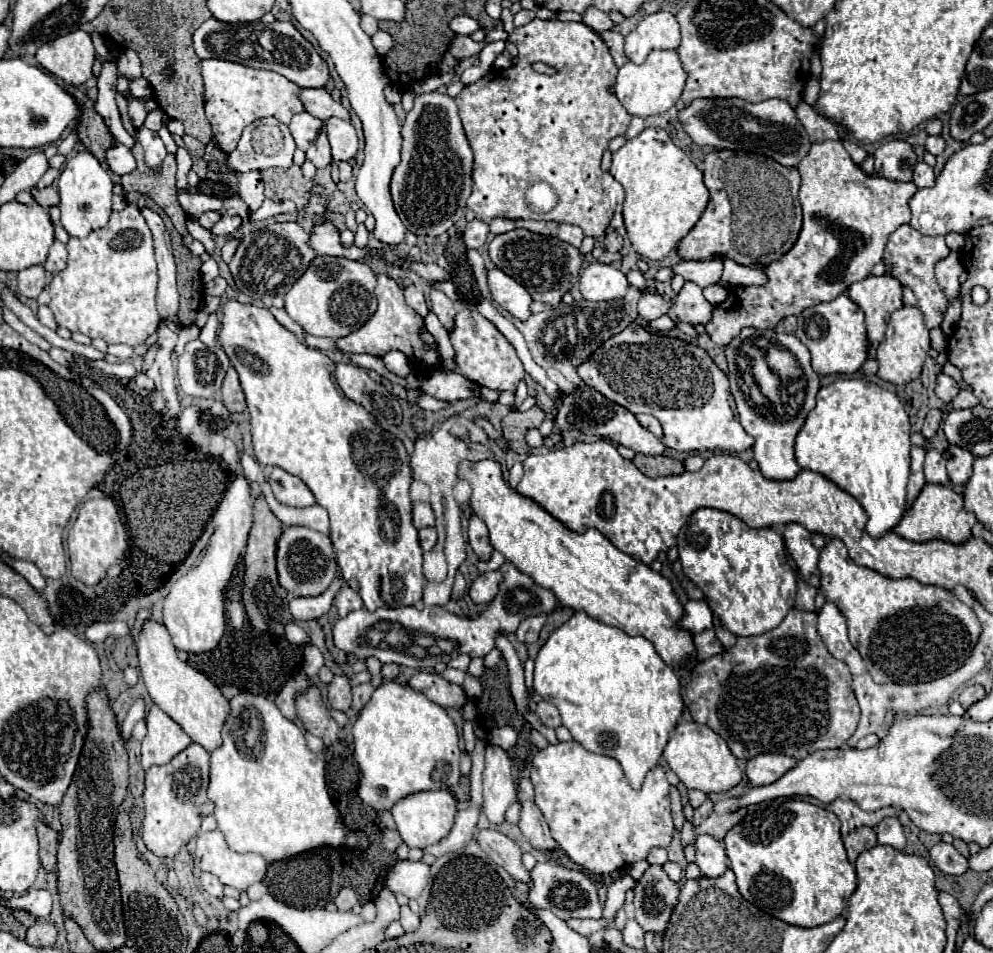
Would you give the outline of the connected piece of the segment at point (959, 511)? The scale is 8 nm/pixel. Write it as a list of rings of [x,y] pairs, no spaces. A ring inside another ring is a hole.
[[[929,483],[923,487],[923,491],[919,493],[913,507],[905,511],[901,523],[893,531],[909,541],[943,539],[943,541],[959,545],[959,543],[965,543],[971,539],[971,529],[975,523],[977,523],[975,515],[971,511],[965,511],[965,507],[963,507],[963,495],[955,493],[951,487]]]

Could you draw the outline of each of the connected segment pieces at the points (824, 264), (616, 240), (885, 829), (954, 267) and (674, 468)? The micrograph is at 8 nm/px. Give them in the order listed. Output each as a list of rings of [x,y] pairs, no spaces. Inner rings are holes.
[[[823,141],[813,143],[807,157],[799,163],[801,173],[801,189],[799,189],[799,201],[803,207],[803,229],[799,233],[799,239],[791,247],[789,253],[785,253],[779,261],[765,267],[765,273],[769,281],[761,287],[731,287],[729,297],[715,307],[713,319],[705,325],[709,337],[717,345],[727,345],[733,337],[739,335],[743,327],[755,327],[755,329],[775,329],[775,325],[789,315],[801,315],[807,307],[813,307],[823,301],[831,301],[839,295],[843,295],[851,283],[865,279],[865,275],[871,273],[871,269],[882,260],[883,249],[887,243],[887,237],[901,227],[903,223],[909,223],[911,211],[909,211],[909,199],[915,195],[917,187],[915,183],[895,183],[883,177],[871,177],[865,175],[859,165],[855,165],[843,147],[841,141]],[[823,233],[833,233],[839,239],[839,249],[833,251],[831,243],[827,245]]]
[[[607,229],[607,233],[605,233],[605,239],[603,239],[603,243],[605,243],[605,249],[607,251],[621,251],[621,247],[623,247],[623,237],[615,231],[615,229]]]
[[[897,817],[883,819],[875,827],[875,831],[877,831],[877,841],[881,845],[889,845],[889,847],[893,847],[897,851],[905,849],[905,835],[903,835],[903,827],[901,827],[901,823],[899,823]]]
[[[949,253],[945,259],[941,259],[935,265],[935,275],[941,291],[949,301],[955,301],[959,297],[959,275],[963,271],[959,253]]]
[[[635,453],[633,457],[633,465],[645,473],[647,477],[661,477],[661,475],[681,475],[685,471],[683,463],[677,461],[677,459],[671,459],[671,457],[651,457],[651,455],[641,455],[641,453]]]

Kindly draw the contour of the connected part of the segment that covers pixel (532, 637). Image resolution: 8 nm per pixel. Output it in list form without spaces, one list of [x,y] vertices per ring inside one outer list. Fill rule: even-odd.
[[[539,613],[539,615],[535,615],[535,617],[523,619],[523,621],[519,623],[517,631],[515,631],[517,639],[523,641],[523,643],[533,643],[533,641],[537,641],[537,639],[539,639],[539,631],[541,631],[545,619],[547,619],[547,613]]]

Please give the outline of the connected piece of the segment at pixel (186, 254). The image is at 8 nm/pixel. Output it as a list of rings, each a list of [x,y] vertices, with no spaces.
[[[139,195],[135,204],[140,208],[149,207],[158,213],[167,227],[167,231],[171,236],[173,255],[177,266],[177,287],[181,293],[181,305],[177,311],[179,323],[183,327],[193,325],[197,319],[197,311],[201,305],[201,277],[200,266],[201,259],[191,254],[190,250],[184,245],[181,235],[175,231],[175,227],[171,219],[165,212],[157,206],[152,199],[146,195]]]

